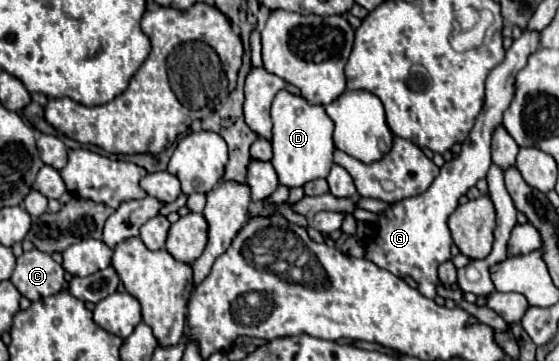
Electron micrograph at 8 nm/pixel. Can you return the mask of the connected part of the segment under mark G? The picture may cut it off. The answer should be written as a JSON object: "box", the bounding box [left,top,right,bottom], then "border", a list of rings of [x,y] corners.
{"box":[365,31,539,299],"border":[[[523,31],[519,39],[513,41],[513,45],[507,49],[505,59],[487,75],[485,81],[485,105],[481,113],[475,119],[475,125],[469,133],[469,137],[461,145],[461,153],[447,161],[441,167],[441,173],[437,179],[429,185],[429,189],[421,195],[397,201],[389,211],[379,213],[381,221],[377,225],[377,233],[371,237],[371,243],[365,245],[365,257],[373,261],[377,267],[391,271],[397,277],[409,275],[417,281],[419,291],[427,299],[435,299],[435,287],[439,285],[437,279],[437,267],[439,263],[451,259],[451,233],[447,227],[449,215],[455,211],[459,197],[467,193],[469,187],[473,187],[479,179],[483,179],[491,167],[491,135],[495,127],[501,125],[503,111],[509,107],[513,93],[515,93],[515,75],[525,67],[531,53],[535,53],[539,47],[539,33],[537,31]]]}

